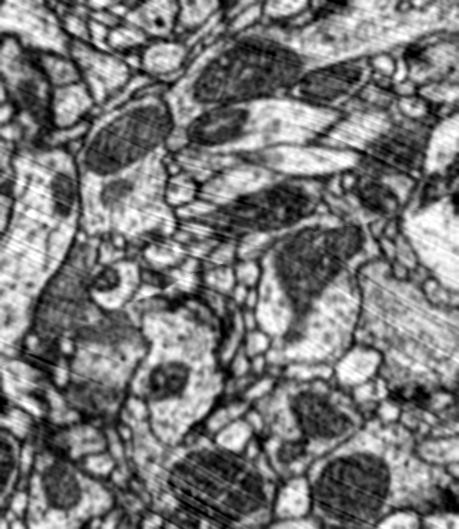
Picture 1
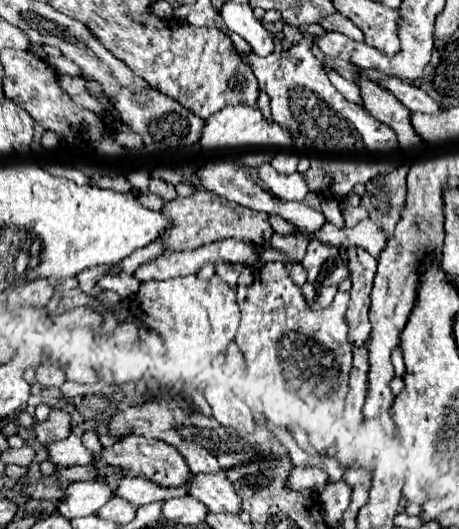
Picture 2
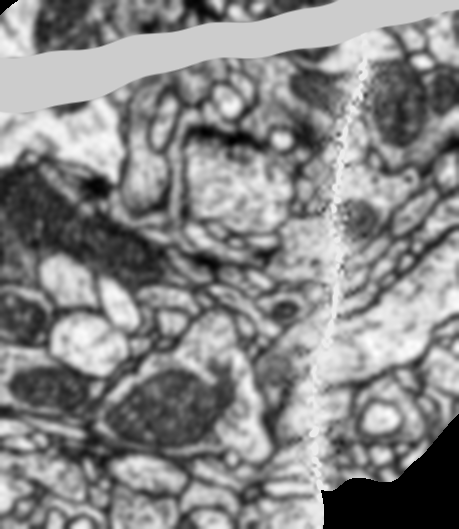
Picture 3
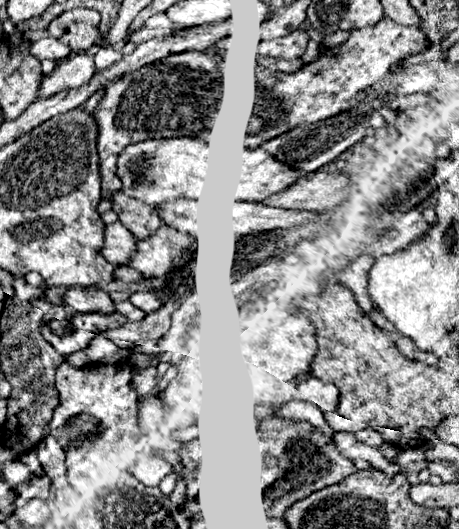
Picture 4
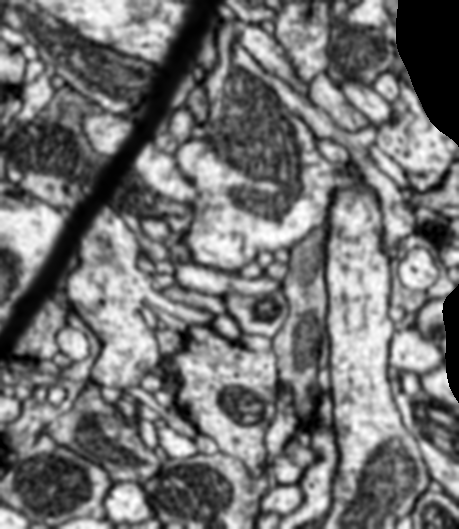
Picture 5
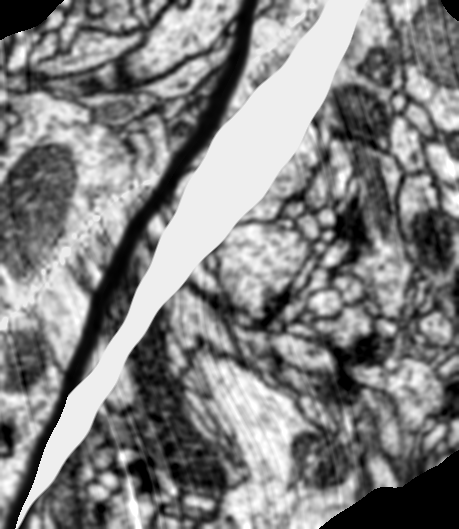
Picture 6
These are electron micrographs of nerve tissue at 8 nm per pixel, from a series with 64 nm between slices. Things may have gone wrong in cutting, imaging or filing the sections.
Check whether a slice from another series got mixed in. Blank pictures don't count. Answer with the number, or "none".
none

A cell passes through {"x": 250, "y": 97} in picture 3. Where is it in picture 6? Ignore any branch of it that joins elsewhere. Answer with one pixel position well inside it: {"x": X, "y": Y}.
{"x": 351, "y": 286}

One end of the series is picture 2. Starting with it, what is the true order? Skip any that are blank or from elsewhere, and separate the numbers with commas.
2, 6, 3, 5, 4, 1

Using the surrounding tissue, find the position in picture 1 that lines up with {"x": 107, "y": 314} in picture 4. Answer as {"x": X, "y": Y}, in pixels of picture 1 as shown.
{"x": 173, "y": 258}

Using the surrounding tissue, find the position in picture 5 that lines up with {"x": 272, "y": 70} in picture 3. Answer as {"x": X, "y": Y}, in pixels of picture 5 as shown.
{"x": 63, "y": 432}

